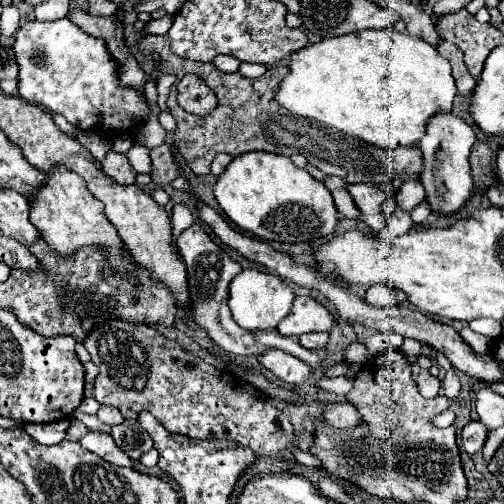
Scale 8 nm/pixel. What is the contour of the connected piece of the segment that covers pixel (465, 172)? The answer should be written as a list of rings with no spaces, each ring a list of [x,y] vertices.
[[[452,111],[450,113],[436,113],[428,125],[426,133],[420,139],[420,149],[424,155],[424,171],[420,175],[420,181],[426,189],[426,201],[432,207],[434,215],[444,215],[444,213],[456,213],[462,209],[470,197],[472,197],[472,173],[470,173],[470,149],[476,141],[476,135],[472,127],[456,117]]]

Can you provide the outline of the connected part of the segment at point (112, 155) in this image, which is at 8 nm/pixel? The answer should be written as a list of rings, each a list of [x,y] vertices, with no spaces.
[[[112,149],[106,153],[106,157],[102,161],[102,169],[104,169],[104,173],[108,173],[120,185],[132,185],[134,179],[136,179],[136,171],[128,163],[126,155],[116,153]]]

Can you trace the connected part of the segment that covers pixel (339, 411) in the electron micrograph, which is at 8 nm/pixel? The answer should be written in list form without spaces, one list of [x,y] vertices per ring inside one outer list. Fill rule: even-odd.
[[[326,403],[322,417],[332,427],[354,427],[360,423],[360,415],[350,403]]]

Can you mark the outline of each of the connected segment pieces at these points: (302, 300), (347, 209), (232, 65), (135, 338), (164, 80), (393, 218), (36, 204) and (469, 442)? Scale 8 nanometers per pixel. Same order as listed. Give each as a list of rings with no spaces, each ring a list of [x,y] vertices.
[[[296,297],[292,305],[292,313],[288,313],[288,317],[284,317],[284,321],[280,321],[276,329],[286,337],[290,335],[300,337],[312,331],[330,333],[334,325],[336,325],[334,315],[322,303],[314,301],[312,297]]]
[[[346,189],[334,191],[332,197],[334,197],[334,205],[336,205],[336,209],[338,209],[338,213],[340,213],[342,217],[346,217],[346,219],[358,219],[360,211],[354,207],[356,203],[352,201],[352,197],[350,197],[350,193],[348,193]]]
[[[220,55],[220,57],[216,57],[212,63],[214,63],[222,73],[236,73],[236,71],[238,71],[238,65],[240,65],[240,61],[238,61],[236,57],[228,57],[228,55]]]
[[[106,321],[94,329],[84,347],[92,355],[92,361],[100,367],[100,373],[94,383],[94,399],[102,405],[112,405],[120,409],[124,419],[136,419],[142,411],[150,411],[166,431],[180,433],[190,439],[228,439],[238,445],[250,447],[258,457],[284,457],[288,447],[294,443],[294,429],[288,417],[270,403],[270,399],[248,381],[240,381],[236,373],[222,371],[198,355],[184,349],[174,339],[168,339],[164,333],[146,327],[146,325],[128,325],[126,321]]]
[[[163,74],[156,83],[158,92],[158,105],[162,111],[169,111],[166,102],[171,88],[176,82],[176,77],[172,74]]]
[[[396,209],[390,217],[388,217],[388,229],[394,231],[396,235],[404,235],[412,225],[412,219],[410,219],[410,213],[402,211],[402,209]]]
[[[54,165],[52,173],[46,173],[46,181],[38,187],[38,193],[30,199],[30,221],[40,231],[42,239],[60,255],[68,257],[80,247],[100,245],[108,251],[110,263],[120,273],[128,271],[130,259],[120,255],[124,243],[120,241],[114,225],[104,217],[104,207],[90,195],[84,179],[64,165]]]
[[[470,421],[464,425],[462,429],[462,443],[464,443],[464,449],[466,453],[476,453],[484,447],[484,441],[486,441],[486,435],[488,435],[488,429],[482,421]]]

